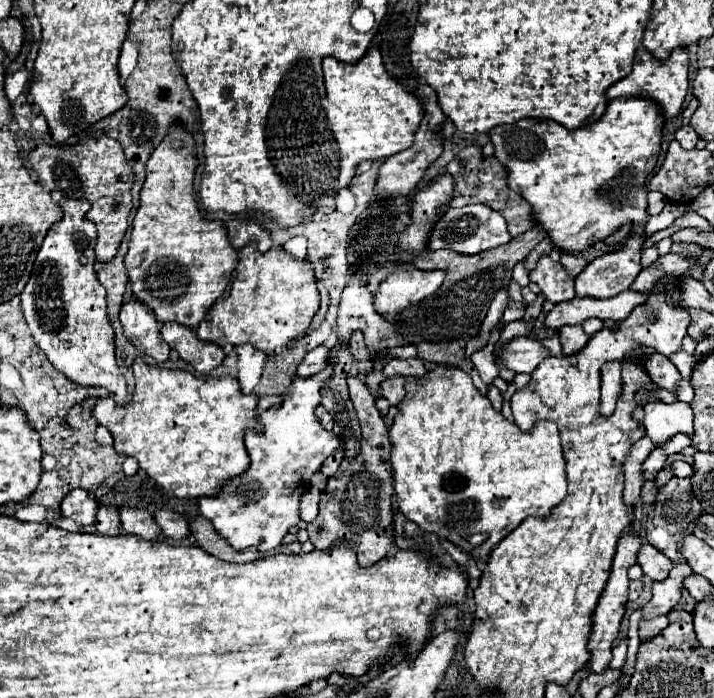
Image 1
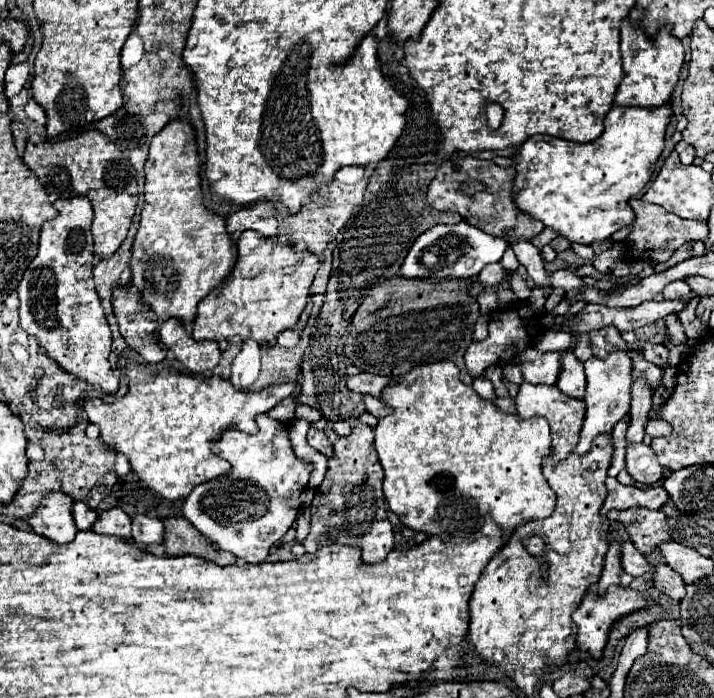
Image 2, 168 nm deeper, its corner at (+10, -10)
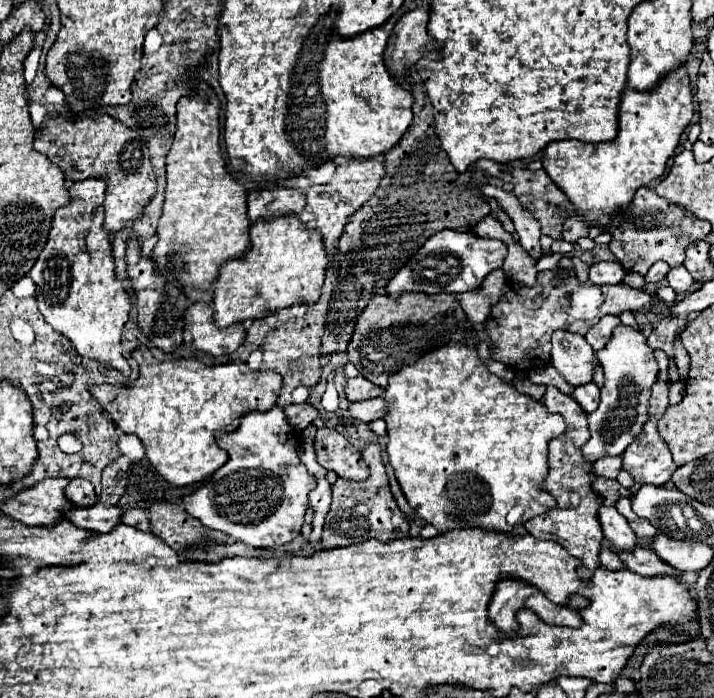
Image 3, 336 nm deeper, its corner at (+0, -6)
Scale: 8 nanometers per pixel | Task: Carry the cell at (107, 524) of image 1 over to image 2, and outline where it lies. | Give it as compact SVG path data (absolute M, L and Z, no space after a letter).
M74 502L72 504L72 518L74 518L78 530L90 530L90 526L96 522L98 514L92 508L88 508L88 504Z

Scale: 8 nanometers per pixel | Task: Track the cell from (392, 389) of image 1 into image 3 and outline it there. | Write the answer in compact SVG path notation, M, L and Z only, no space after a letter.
M370 398L366 402L350 404L350 414L360 422L372 422L386 416L386 400L384 398Z

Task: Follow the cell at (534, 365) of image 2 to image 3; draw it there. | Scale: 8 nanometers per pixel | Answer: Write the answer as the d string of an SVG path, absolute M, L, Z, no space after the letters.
M556 330L552 336L550 364L566 378L568 384L580 386L592 380L596 354L580 334Z

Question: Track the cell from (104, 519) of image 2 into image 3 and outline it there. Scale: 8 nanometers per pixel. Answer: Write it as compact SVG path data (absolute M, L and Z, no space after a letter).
M102 502L90 506L90 508L78 508L74 506L70 510L68 520L74 522L80 528L96 530L96 532L110 532L114 526L122 522L122 508L118 506L106 506Z

